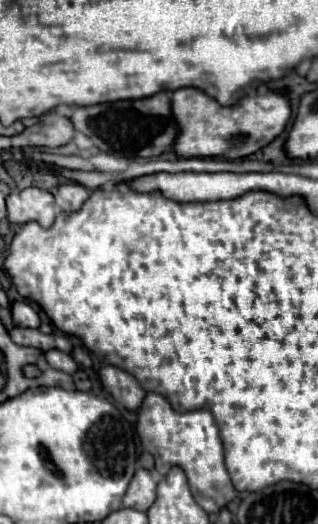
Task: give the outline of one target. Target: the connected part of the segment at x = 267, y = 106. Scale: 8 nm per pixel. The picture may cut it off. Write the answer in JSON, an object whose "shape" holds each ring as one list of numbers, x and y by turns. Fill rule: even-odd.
{"shape":[[180,88,172,92,172,112,178,122,178,144,176,154,182,158,212,158,220,156,226,160,246,158,276,136,280,136,290,122,292,106,286,92,266,92,262,96,246,96,234,106,220,106,214,98,206,96,198,88]]}

